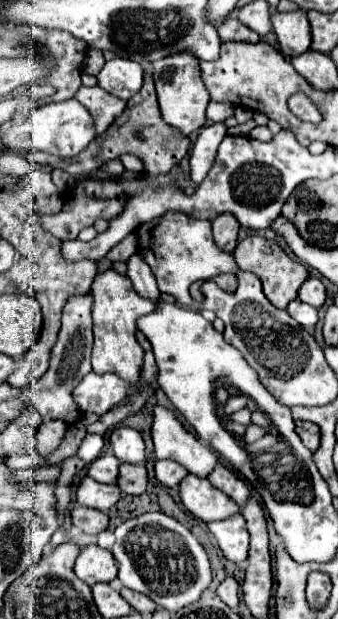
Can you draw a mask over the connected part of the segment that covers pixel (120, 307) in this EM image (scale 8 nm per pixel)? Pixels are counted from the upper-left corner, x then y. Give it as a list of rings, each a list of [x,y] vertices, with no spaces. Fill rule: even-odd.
[[[109,269],[95,277],[91,295],[95,299],[93,305],[93,331],[95,331],[95,345],[93,345],[93,371],[95,373],[115,373],[123,377],[129,385],[135,385],[141,375],[143,367],[143,347],[135,339],[137,319],[149,315],[155,305],[149,299],[143,299],[133,289],[131,279],[119,275],[117,271]]]

